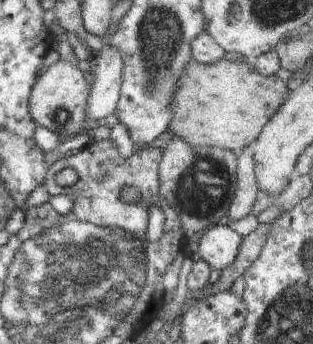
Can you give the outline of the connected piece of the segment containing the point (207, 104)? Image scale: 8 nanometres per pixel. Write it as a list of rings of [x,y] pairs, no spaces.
[[[222,58],[214,64],[202,64],[191,59],[178,80],[178,88],[176,88],[172,104],[170,104],[172,118],[169,131],[190,146],[218,146],[224,150],[232,150],[238,155],[243,149],[253,147],[263,126],[276,114],[278,108],[284,104],[284,100],[289,95],[290,90],[286,81],[284,82],[276,76],[262,76],[255,66],[248,62],[230,61]]]

